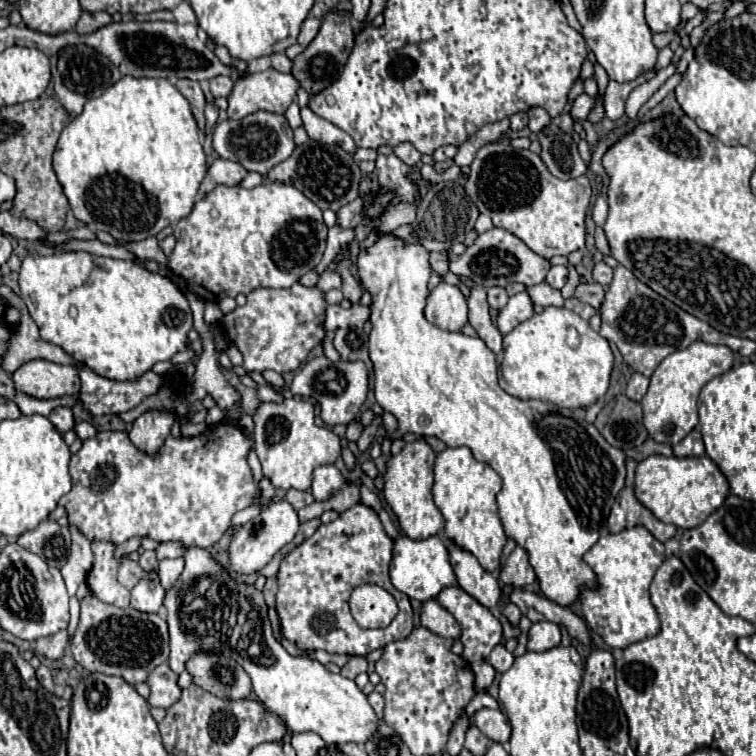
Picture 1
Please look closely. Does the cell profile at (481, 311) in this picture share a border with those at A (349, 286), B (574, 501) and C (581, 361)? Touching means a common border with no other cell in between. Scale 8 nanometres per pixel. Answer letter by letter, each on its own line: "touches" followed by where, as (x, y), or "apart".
A: apart
B: touches (486, 345)
C: touches (501, 342)

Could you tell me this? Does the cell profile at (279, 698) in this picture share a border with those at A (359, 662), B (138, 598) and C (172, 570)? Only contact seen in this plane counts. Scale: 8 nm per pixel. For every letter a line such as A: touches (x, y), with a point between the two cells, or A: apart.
A: touches (344, 676)
B: touches (163, 600)
C: touches (178, 576)

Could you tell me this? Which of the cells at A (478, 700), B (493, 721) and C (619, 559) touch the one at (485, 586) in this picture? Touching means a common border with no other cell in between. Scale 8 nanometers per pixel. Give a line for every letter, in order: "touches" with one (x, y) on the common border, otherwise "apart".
A: apart
B: apart
C: apart

